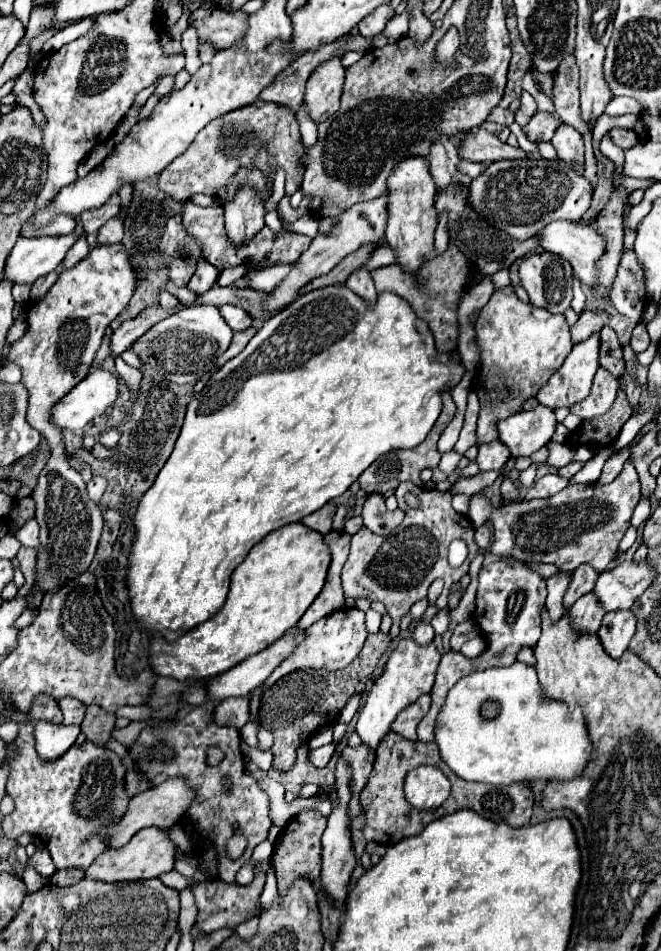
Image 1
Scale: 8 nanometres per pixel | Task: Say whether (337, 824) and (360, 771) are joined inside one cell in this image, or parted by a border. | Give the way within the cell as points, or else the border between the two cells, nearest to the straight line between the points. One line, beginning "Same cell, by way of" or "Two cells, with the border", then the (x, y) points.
Two cells, with the border (341, 755), (349, 762), (353, 778), (351, 785), (352, 797), (349, 803), (349, 813), (351, 819)

